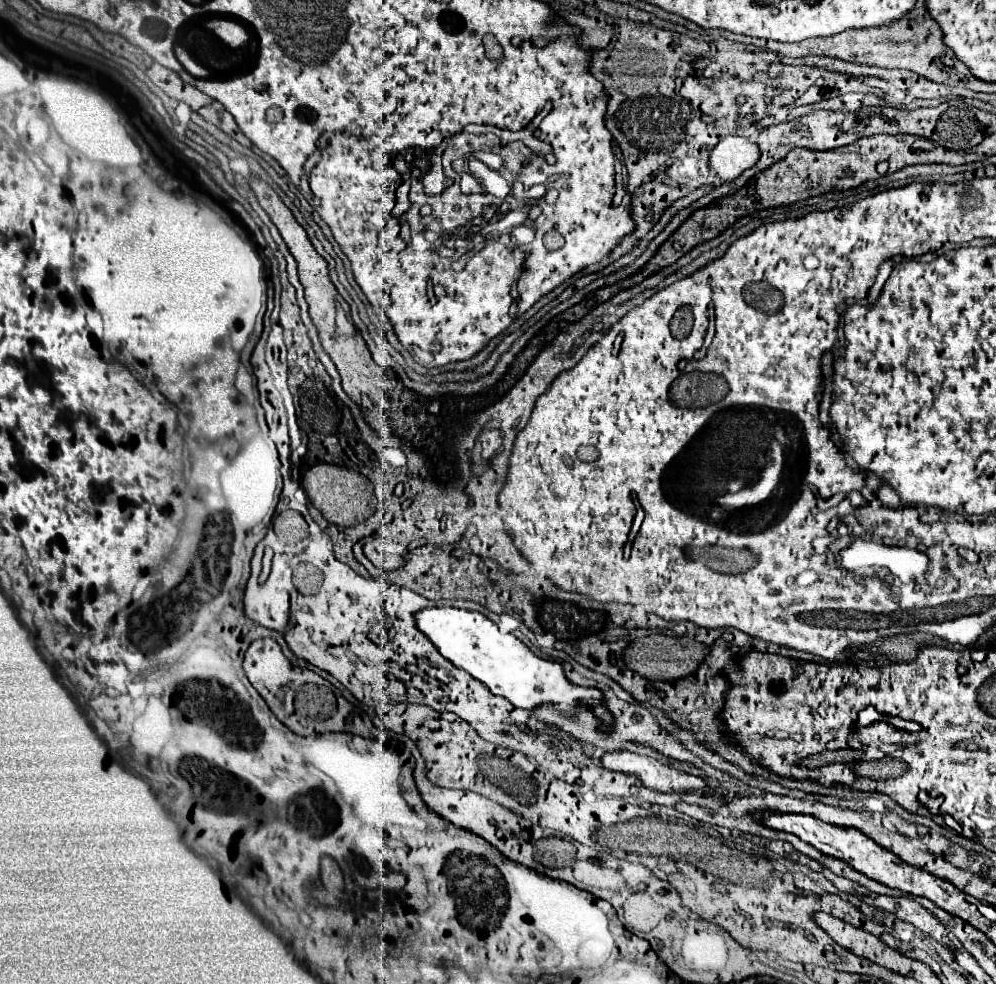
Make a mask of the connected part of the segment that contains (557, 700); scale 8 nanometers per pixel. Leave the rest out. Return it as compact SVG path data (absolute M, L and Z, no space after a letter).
M425 607L415 613L415 625L419 631L423 631L423 635L427 635L427 639L447 661L469 673L473 679L481 681L491 693L509 699L515 707L533 709L541 703L567 705L567 699L579 699L583 705L591 705L595 715L605 723L605 729L609 729L607 723L611 723L613 717L607 711L603 693L599 689L577 687L569 683L561 663L537 657L515 635L501 633L499 627L483 613L459 607Z

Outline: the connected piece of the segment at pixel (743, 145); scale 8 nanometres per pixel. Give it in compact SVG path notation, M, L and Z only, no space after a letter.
M723 137L709 155L709 169L721 183L733 183L759 161L759 145L747 137Z

